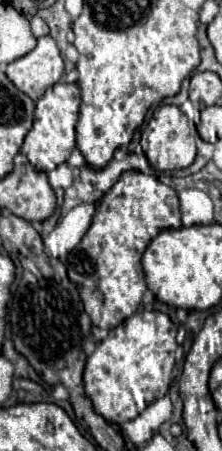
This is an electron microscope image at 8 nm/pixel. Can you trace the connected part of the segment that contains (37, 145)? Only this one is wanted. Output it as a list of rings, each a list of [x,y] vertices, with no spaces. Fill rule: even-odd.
[[[57,82],[37,100],[35,104],[35,120],[33,128],[27,132],[21,152],[27,156],[31,166],[43,172],[53,170],[55,166],[63,164],[75,148],[75,124],[81,104],[81,90],[77,84]]]

